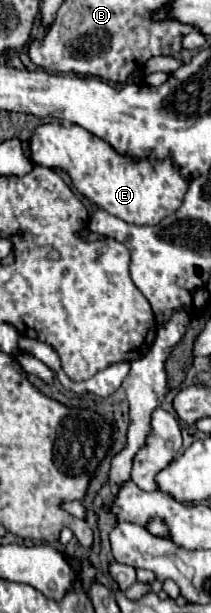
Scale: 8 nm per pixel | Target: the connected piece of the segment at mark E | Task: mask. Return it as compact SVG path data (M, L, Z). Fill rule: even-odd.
M56 122L36 126L30 138L30 160L38 166L60 168L72 178L74 188L82 196L130 224L158 224L178 210L188 190L188 182L176 172L172 160L162 160L162 164L132 164L132 160L116 156L110 144L76 124L70 128Z

